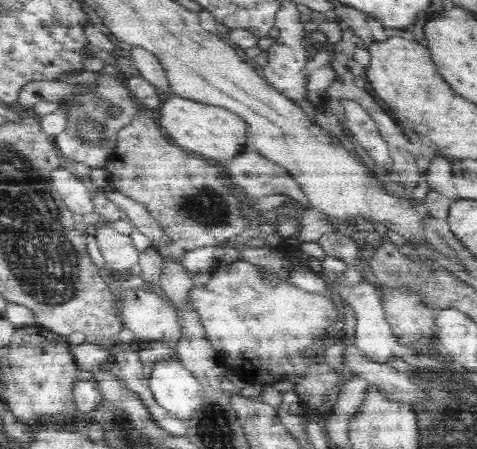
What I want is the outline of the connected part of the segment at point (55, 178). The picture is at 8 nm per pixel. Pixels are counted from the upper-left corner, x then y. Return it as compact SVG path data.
M58 168L52 173L51 180L55 189L72 212L81 214L84 217L91 212L95 212L91 193L79 177L69 173L67 169Z

